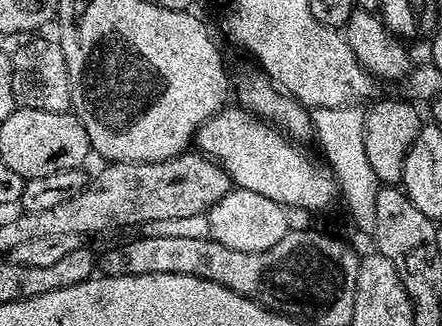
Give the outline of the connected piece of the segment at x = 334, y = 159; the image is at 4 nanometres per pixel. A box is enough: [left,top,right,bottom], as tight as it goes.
[310,105,380,233]

